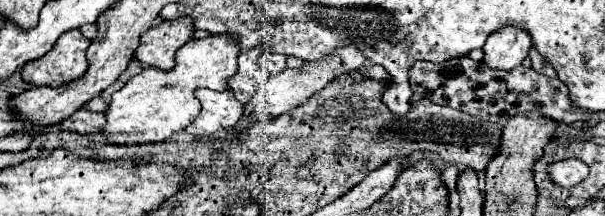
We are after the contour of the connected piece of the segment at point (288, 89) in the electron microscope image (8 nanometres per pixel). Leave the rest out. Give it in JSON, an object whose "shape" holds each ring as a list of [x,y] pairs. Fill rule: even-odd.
{"shape":[[[345,45],[345,47],[335,49],[335,53],[323,57],[323,59],[319,59],[319,61],[307,61],[307,63],[303,63],[301,69],[285,69],[285,71],[279,73],[279,75],[271,75],[263,85],[257,87],[255,97],[253,97],[253,99],[249,101],[249,105],[247,105],[247,113],[249,113],[249,115],[255,115],[259,121],[265,121],[265,119],[283,115],[283,113],[287,113],[289,109],[303,105],[305,99],[309,99],[313,93],[321,91],[321,89],[323,89],[329,81],[333,81],[335,77],[345,75],[345,73],[353,73],[353,71],[357,71],[363,63],[365,63],[363,53],[359,53],[359,49],[355,49],[355,45]]]}

